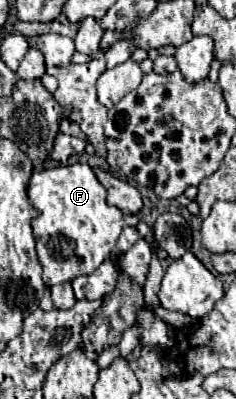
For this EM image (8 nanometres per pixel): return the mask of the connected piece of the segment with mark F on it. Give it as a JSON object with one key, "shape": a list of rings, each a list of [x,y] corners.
{"shape":[[[77,162],[73,166],[33,172],[27,194],[31,204],[39,210],[39,216],[33,220],[33,234],[47,288],[91,274],[111,256],[125,226],[123,212],[105,202],[105,188],[97,182],[89,164]]]}

